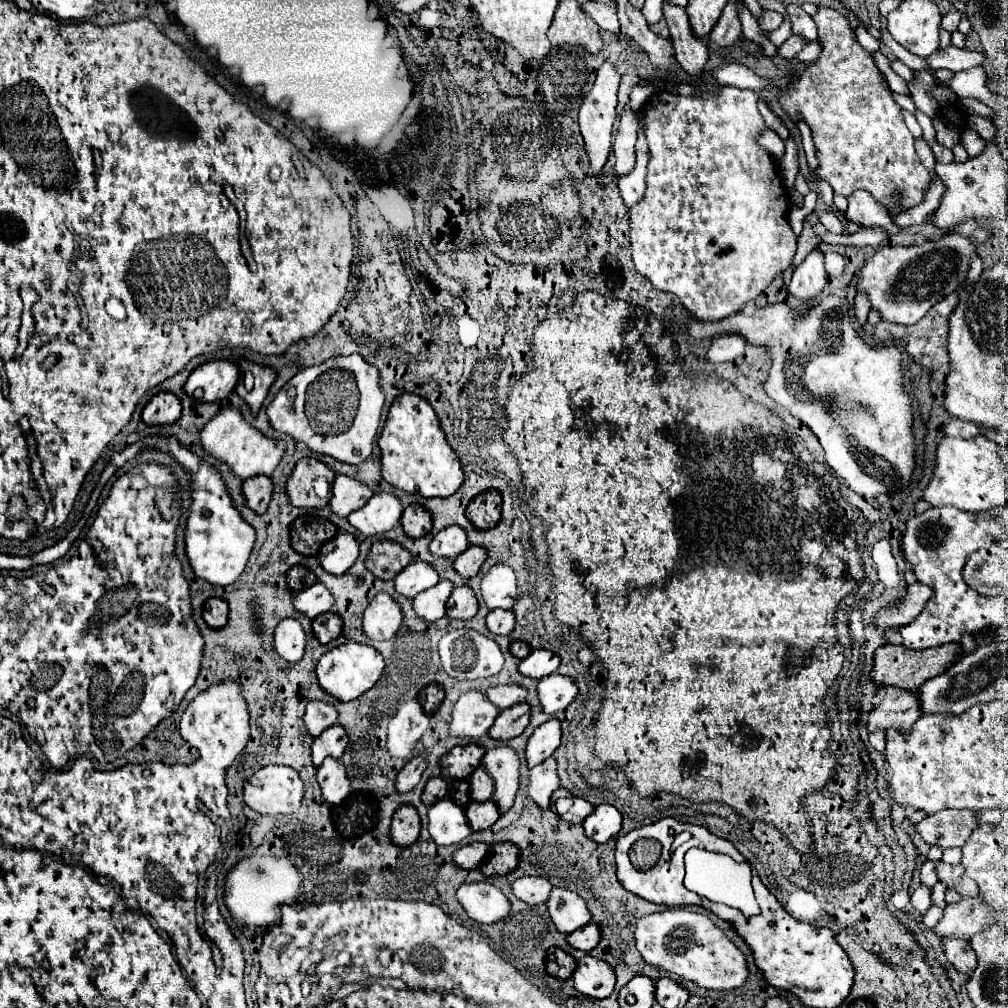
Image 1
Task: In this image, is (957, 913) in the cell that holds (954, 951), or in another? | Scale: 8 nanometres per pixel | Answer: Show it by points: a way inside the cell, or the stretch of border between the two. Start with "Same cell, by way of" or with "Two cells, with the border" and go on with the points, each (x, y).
Two cells, with the border (944, 940), (948, 938), (955, 938), (961, 940), (962, 942), (969, 942)

